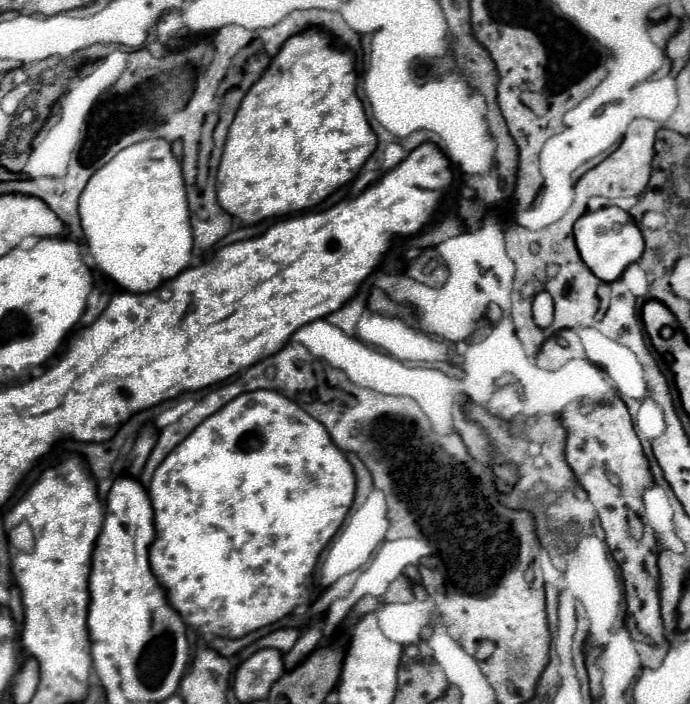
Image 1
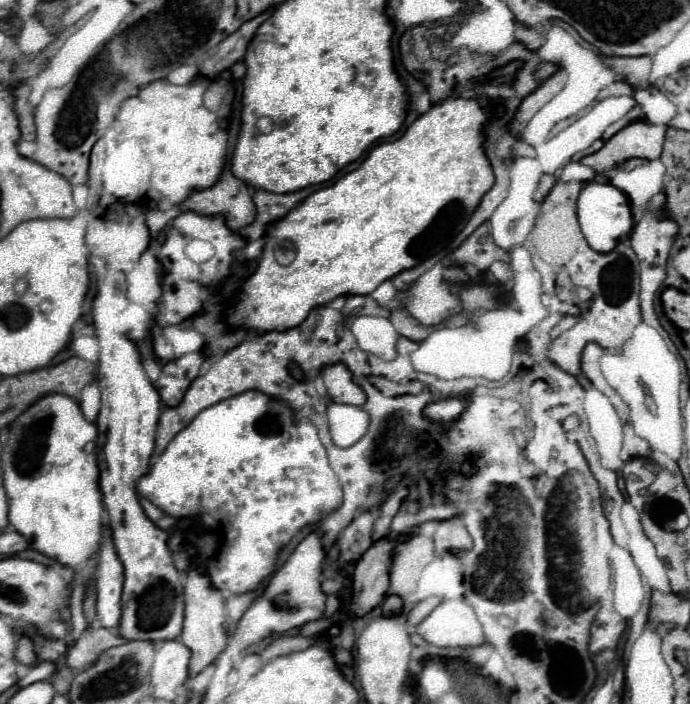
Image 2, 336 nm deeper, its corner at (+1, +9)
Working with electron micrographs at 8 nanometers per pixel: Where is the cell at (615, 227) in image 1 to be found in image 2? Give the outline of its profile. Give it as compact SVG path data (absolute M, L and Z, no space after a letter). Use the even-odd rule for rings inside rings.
M591 182L591 184L585 184L581 194L579 194L579 200L577 200L577 218L579 218L579 226L581 226L581 232L587 240L587 244L595 250L595 252L611 252L617 242L627 236L633 228L633 214L631 214L631 204L627 200L627 196L617 190L615 186L611 186L609 182L605 184L597 184L597 182Z

